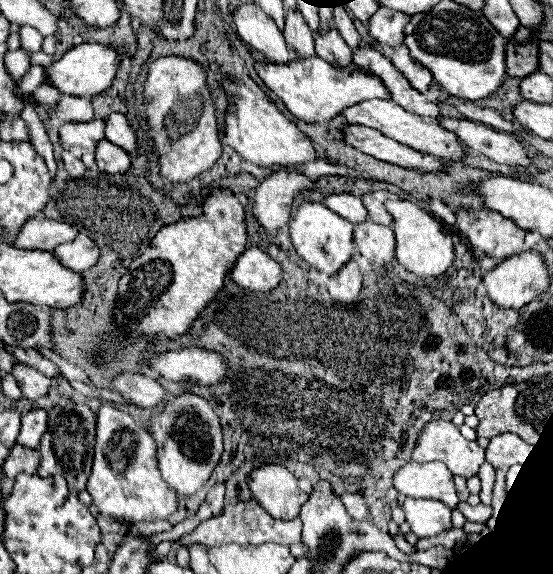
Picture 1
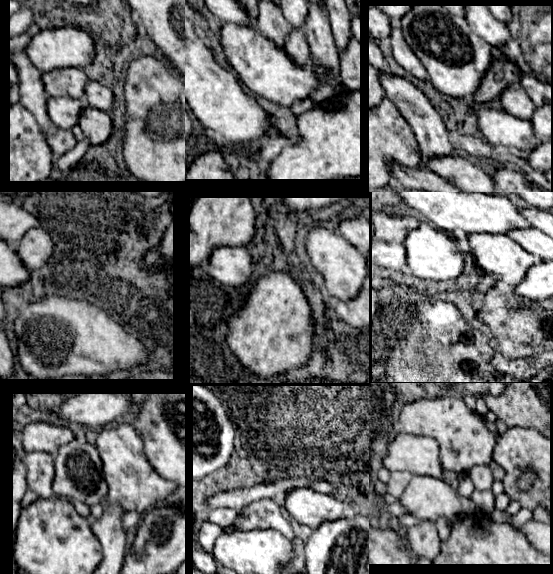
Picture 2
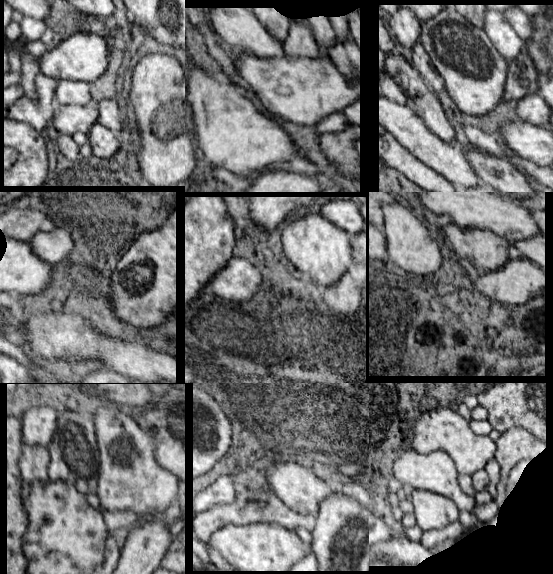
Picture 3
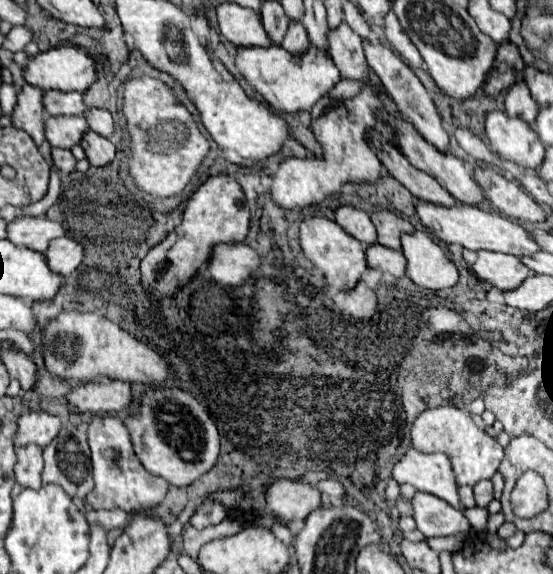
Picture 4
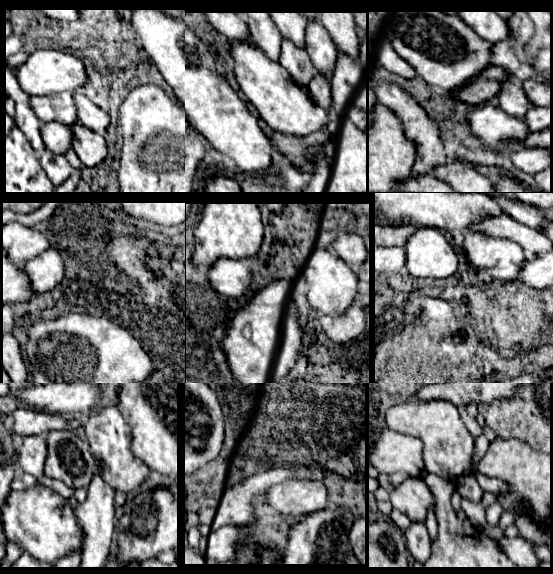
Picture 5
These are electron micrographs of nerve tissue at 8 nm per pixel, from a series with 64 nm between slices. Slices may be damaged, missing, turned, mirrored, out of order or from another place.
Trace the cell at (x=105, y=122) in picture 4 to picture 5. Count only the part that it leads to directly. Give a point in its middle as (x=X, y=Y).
(x=91, y=116)

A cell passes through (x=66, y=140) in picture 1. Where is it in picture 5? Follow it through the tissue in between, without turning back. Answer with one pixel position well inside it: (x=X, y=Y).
(x=57, y=137)

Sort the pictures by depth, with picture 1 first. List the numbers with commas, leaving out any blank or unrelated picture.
1, 3, 4, 2, 5

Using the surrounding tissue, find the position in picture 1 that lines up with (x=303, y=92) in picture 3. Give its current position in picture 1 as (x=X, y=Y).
(x=302, y=93)

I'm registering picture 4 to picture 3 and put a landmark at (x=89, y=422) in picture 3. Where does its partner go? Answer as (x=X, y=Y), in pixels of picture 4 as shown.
(x=87, y=427)

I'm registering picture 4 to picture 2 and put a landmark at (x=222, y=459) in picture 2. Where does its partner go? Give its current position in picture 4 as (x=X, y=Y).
(x=207, y=464)

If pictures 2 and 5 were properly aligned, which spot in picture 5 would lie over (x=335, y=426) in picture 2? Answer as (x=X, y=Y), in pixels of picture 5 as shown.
(x=308, y=412)

